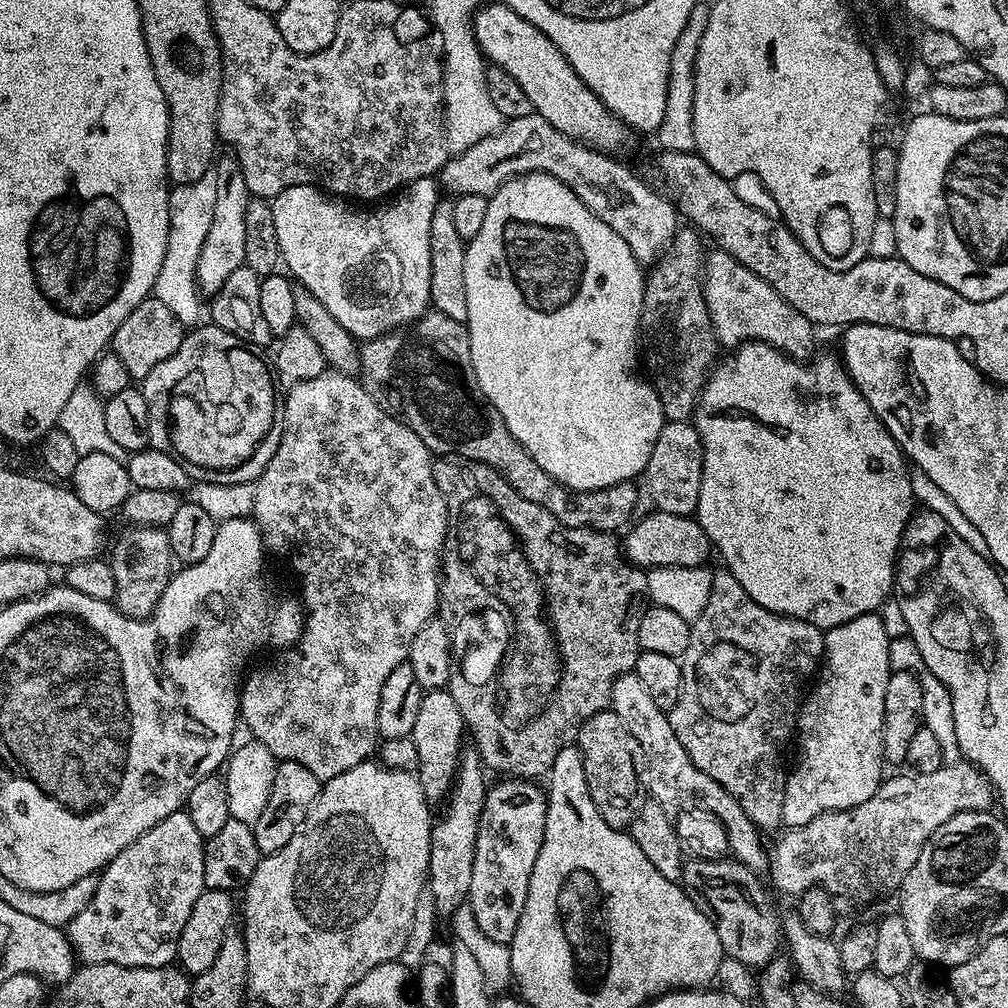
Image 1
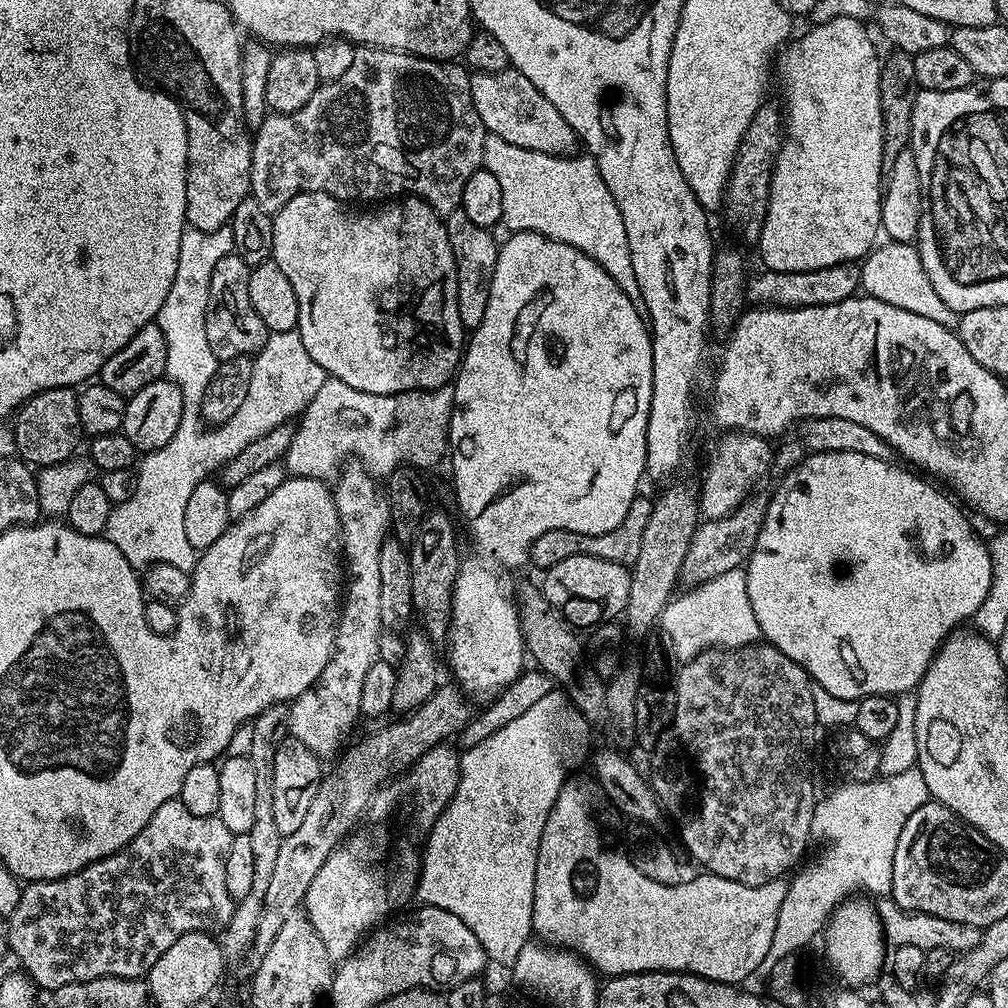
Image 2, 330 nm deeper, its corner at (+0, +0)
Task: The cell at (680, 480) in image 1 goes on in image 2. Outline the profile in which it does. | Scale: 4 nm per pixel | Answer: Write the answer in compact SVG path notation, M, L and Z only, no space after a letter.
M753 432L728 434L716 448L712 461L708 464L708 473L704 476L704 485L699 485L698 499L700 514L705 521L730 515L757 487L756 483L769 475L772 467L774 448L765 437L755 436Z

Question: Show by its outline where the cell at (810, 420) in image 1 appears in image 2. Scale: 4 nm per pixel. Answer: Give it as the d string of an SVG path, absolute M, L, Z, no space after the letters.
M812 452L805 455L803 464L779 477L777 484L780 485L777 486L776 492L771 493L769 508L766 510L756 545L746 561L746 590L750 590L750 606L754 606L754 618L758 618L761 637L773 648L782 650L786 658L798 662L798 666L808 672L809 680L819 685L823 691L834 694L834 698L857 702L865 696L895 698L900 693L919 688L920 679L936 657L936 651L944 645L944 639L957 631L963 625L960 624L963 620L971 621L975 617L978 606L986 602L986 594L990 590L992 563L988 545L983 539L980 541L976 537L971 522L964 517L965 509L951 495L943 496L935 488L935 483L929 482L923 475L907 467L904 468L899 468L892 460L870 458L870 454Z

